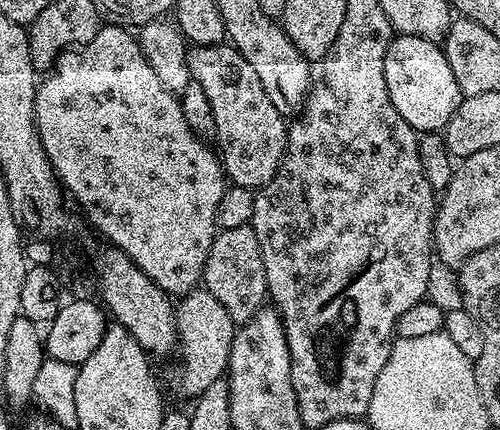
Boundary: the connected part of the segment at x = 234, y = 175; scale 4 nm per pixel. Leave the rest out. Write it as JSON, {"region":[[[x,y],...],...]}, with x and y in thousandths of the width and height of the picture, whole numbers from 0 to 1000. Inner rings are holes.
{"region":[[[384,107],[374,123],[374,149],[384,186],[398,191],[402,205],[410,207],[418,247],[426,253],[430,323],[438,333],[434,351],[456,419],[474,435],[518,442],[546,416],[560,374],[572,360],[572,274],[530,216],[506,151],[470,109]]]}

